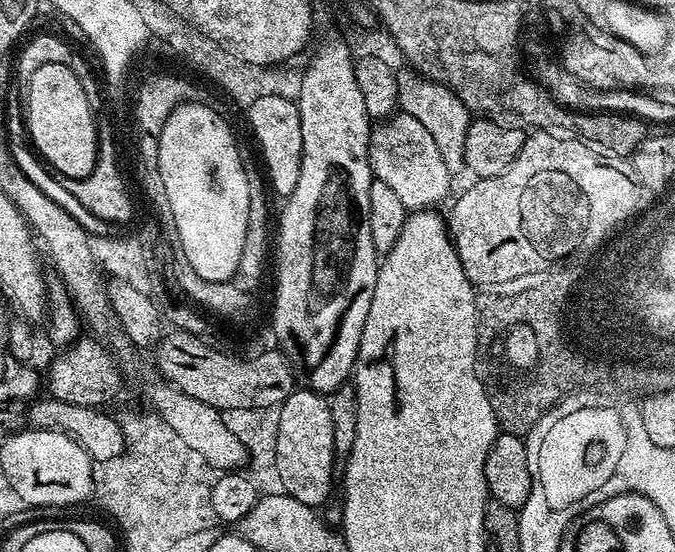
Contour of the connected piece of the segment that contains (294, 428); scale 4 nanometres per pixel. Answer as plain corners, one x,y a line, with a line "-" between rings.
307,386
297,387
288,395
283,404
279,405
276,422
276,463
274,473
280,479
279,487
287,495
298,498
306,506
319,509
320,504
328,500
332,492
332,467
336,464
338,453
334,444
334,427
331,422
331,406
327,395
314,392

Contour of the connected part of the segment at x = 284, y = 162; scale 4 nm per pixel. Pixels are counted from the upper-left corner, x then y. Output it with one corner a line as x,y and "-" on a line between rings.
287,95
259,98
247,108
248,124
260,143
260,152
264,155
263,167
266,169
266,180
271,191
287,198
298,186
298,174
302,170
302,122
296,109
296,100

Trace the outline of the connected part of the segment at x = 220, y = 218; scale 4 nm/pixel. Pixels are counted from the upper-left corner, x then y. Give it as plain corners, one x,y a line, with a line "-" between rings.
180,103
176,109
162,121
160,128
160,141
158,142
158,170
160,171
160,186
162,193
169,198
167,215
171,221
180,225
181,236
184,236
184,251
187,261
193,266
195,273
202,278
213,282
231,281
234,270
238,268
238,258
242,256
242,242
246,242
246,222
250,214
250,186
246,182
246,170
244,169
245,157
240,156
240,148
236,145
236,136
232,128
211,108
211,103

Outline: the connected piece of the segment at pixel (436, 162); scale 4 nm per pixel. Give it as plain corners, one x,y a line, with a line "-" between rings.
397,111
373,127
368,165
372,167
373,177
392,187
398,193
402,206
410,210
432,210
440,206
436,204
447,198
454,180
426,126
422,126
418,118
402,111

